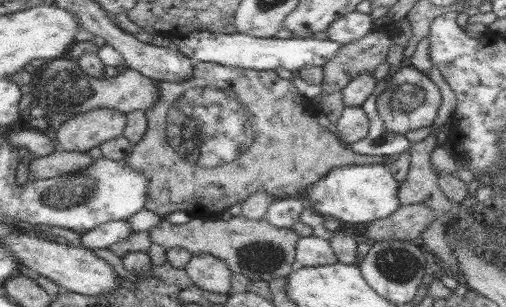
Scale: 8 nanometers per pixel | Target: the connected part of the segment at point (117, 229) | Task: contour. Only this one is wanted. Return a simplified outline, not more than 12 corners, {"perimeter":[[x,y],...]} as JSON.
{"perimeter":[[126,220],[81,235],[84,248],[108,249],[136,234]]}

